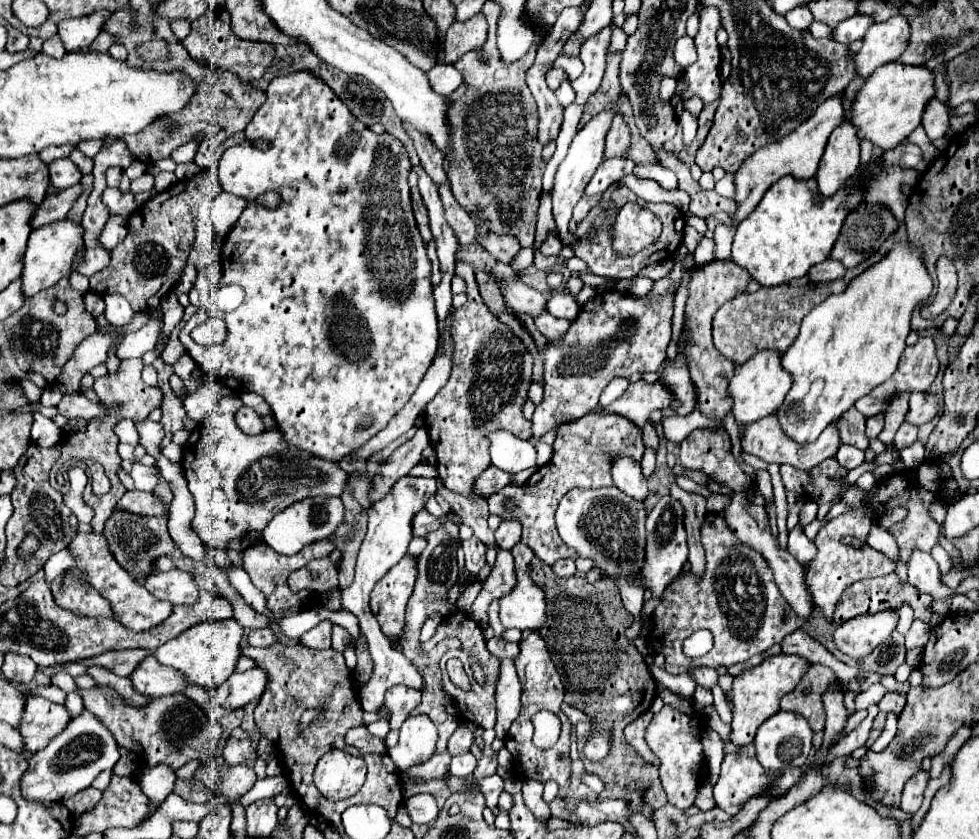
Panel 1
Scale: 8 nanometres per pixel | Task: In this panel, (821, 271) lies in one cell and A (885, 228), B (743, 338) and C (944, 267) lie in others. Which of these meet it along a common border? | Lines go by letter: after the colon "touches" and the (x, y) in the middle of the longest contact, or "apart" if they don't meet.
A: touches (839, 261)
B: touches (825, 280)
C: apart

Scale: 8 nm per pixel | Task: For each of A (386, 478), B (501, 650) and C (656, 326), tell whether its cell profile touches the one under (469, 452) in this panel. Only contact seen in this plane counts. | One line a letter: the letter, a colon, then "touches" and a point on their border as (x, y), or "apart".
A: touches (428, 434)
B: apart
C: touches (531, 429)

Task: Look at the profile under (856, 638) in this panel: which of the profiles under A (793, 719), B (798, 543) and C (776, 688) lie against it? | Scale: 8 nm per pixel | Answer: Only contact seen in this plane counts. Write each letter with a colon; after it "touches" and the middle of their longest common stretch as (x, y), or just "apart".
A: apart
B: apart
C: apart

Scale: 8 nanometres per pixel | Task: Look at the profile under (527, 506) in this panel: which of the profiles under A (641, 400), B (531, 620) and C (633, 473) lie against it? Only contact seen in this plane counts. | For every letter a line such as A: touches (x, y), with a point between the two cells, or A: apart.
A: touches (629, 421)
B: touches (530, 548)
C: touches (617, 457)

